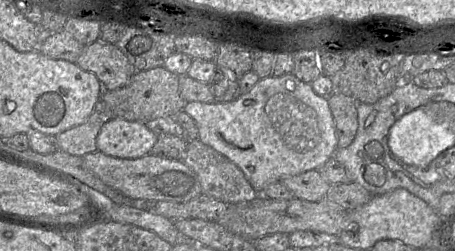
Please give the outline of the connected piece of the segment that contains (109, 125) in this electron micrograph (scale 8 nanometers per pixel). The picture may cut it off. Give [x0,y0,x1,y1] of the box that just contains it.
[96,117,157,159]

